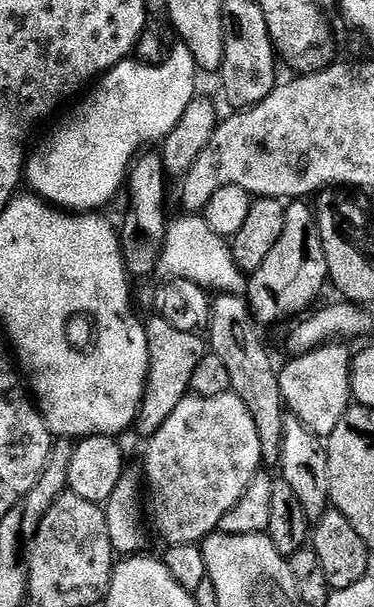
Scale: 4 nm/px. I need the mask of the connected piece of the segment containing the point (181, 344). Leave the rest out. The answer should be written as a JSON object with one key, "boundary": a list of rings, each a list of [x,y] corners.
{"boundary":[[[158,316],[146,319],[147,343],[149,344],[149,372],[147,373],[147,387],[143,393],[143,409],[137,419],[137,431],[143,440],[150,439],[151,435],[173,416],[177,404],[191,394],[191,381],[197,364],[209,352],[208,343],[202,333],[180,332],[169,324],[169,320]]]}

